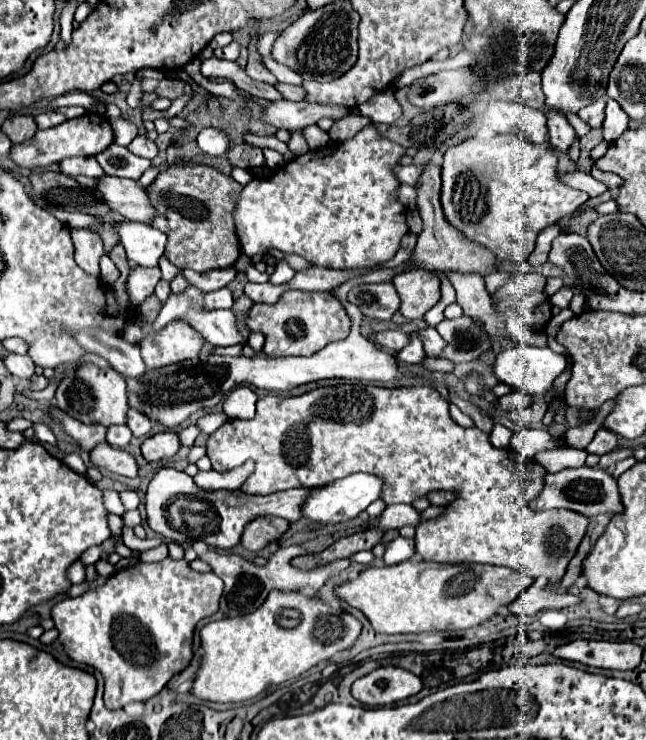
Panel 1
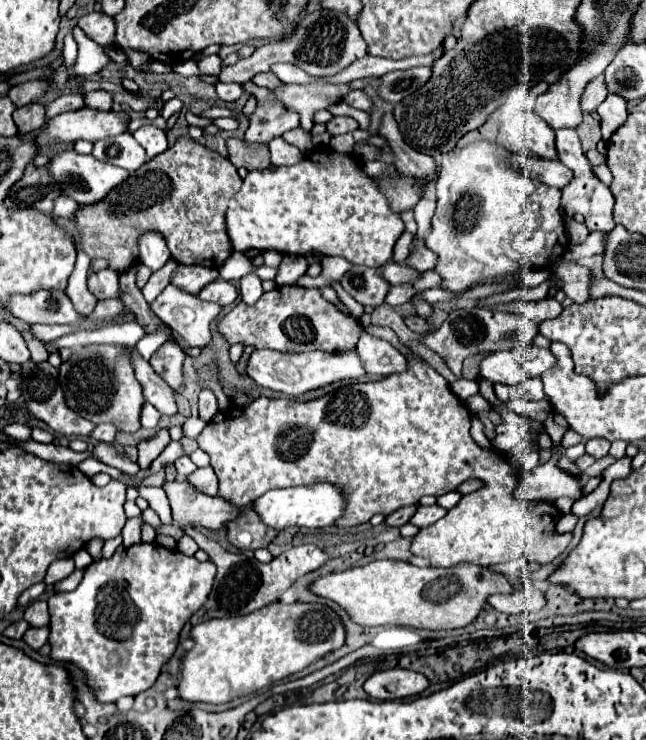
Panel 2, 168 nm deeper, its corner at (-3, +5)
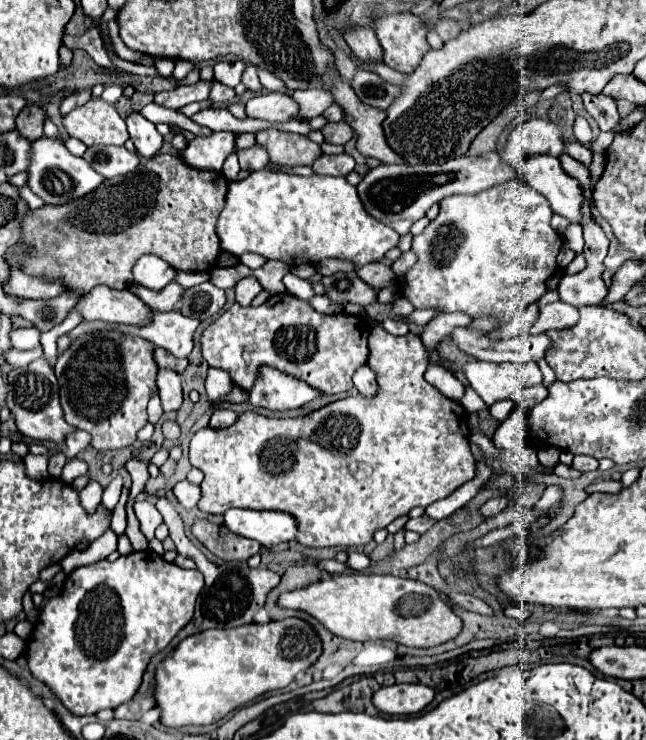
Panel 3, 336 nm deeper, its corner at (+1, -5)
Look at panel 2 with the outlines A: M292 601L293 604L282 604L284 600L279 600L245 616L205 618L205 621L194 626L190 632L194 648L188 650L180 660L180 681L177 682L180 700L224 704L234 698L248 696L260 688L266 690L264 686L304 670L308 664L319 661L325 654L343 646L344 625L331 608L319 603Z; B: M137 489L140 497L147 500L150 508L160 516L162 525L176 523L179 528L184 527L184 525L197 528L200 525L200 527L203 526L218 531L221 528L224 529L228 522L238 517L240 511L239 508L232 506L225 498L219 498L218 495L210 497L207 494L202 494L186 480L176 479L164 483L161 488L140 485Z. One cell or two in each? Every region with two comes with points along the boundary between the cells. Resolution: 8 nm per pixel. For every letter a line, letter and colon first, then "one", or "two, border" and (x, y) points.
A: one
B: two, border (162, 487), (169, 501), (173, 522)

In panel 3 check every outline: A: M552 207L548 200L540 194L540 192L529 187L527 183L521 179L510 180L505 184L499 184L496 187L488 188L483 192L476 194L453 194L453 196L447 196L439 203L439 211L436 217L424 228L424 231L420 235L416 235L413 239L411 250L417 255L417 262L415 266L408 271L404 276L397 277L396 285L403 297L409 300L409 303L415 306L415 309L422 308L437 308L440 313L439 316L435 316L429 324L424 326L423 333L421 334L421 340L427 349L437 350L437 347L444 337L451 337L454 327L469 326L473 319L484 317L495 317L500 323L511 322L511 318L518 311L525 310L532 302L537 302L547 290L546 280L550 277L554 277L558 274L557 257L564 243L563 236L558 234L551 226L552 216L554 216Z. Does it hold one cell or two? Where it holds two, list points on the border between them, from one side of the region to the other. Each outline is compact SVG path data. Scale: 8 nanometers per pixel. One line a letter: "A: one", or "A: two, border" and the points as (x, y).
A: two, border (440, 312), (458, 310), (468, 313), (473, 318)

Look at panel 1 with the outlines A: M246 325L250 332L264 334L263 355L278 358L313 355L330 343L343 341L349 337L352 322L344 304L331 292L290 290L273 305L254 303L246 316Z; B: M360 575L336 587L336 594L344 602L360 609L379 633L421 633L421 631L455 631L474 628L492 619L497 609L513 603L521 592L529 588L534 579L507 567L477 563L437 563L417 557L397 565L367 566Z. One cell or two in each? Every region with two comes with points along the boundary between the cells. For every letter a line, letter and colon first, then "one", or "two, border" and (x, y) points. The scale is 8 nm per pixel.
A: one
B: one

